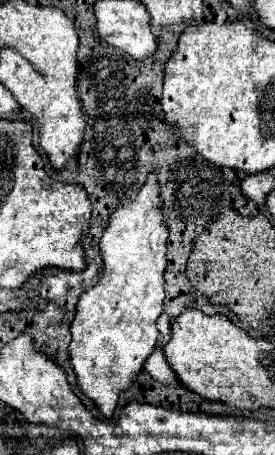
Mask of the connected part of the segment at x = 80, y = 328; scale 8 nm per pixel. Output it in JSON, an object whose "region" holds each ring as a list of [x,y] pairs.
{"region":[[[150,172],[138,196],[132,202],[120,204],[106,232],[100,238],[104,272],[100,282],[84,292],[76,304],[76,318],[70,326],[70,362],[78,376],[82,392],[94,400],[106,418],[118,404],[118,394],[126,390],[144,360],[152,354],[158,340],[156,320],[162,314],[164,302],[164,270],[168,226],[162,212],[158,174]]]}

